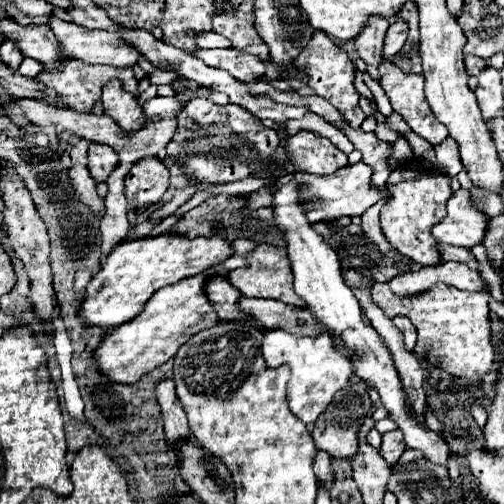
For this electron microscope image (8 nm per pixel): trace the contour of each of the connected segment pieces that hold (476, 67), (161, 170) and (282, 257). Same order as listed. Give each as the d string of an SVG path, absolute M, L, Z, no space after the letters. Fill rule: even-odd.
M465 55L465 67L467 67L467 73L473 77L473 75L479 75L483 67L489 67L489 63L487 59L477 57L477 55Z
M157 157L139 159L125 177L125 195L135 213L161 203L169 187L169 171Z
M259 245L251 255L247 255L247 261L249 261L249 267L235 269L227 275L229 283L235 285L245 297L277 299L295 307L303 307L303 301L299 299L299 295L295 295L295 289L293 289L293 273L291 273L291 263L287 259L285 247Z

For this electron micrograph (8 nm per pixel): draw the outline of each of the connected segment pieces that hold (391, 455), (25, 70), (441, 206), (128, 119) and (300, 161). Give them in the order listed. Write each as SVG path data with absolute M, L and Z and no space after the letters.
M399 429L383 435L383 443L379 447L379 453L389 465L395 465L399 461L399 457L403 455L403 451L405 451L405 443L403 443L403 433Z
M25 57L23 63L21 63L21 67L19 67L19 71L25 77L35 77L35 75L39 75L39 71L45 71L45 65L39 63L39 61L35 61L35 59Z
M397 167L389 175L391 199L381 209L381 227L391 243L401 255L409 257L417 265L437 265L441 263L439 243L431 235L431 227L445 217L445 203L451 195L449 177L439 175L431 169L411 171L407 167Z
M111 79L103 85L101 101L103 101L105 115L113 117L115 123L125 131L137 131L147 121L137 97L129 95L129 91L123 89L121 79Z
M299 131L287 139L287 153L297 171L331 175L341 167L347 167L347 155L341 153L329 139L311 131Z

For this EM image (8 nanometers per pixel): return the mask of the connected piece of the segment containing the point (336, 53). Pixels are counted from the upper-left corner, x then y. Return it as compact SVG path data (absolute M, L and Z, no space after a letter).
M317 31L313 35L313 39L307 43L307 47L299 53L299 59L295 61L295 65L309 77L309 83L305 85L297 79L287 79L291 89L295 89L299 95L319 95L319 97L327 99L347 119L347 123L351 123L351 127L361 127L361 123L365 121L367 115L359 107L359 93L353 85L355 67L341 47L337 47L325 33Z

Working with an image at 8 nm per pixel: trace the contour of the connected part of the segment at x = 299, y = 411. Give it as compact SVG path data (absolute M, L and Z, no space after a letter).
M281 329L267 331L263 337L263 359L271 369L281 365L287 365L291 369L291 379L287 383L289 409L305 425L313 425L317 421L317 417L327 409L339 389L361 381L353 373L351 361L331 347L331 337L327 333L319 337L291 337Z

